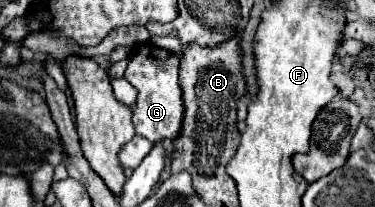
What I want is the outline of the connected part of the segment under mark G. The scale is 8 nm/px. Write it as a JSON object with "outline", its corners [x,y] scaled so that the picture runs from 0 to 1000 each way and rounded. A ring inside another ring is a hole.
{"outline":[[[405,208],[363,217],[347,256],[347,401],[368,430],[357,614],[368,652],[405,691],[427,671],[464,671],[485,604],[485,440],[475,411],[475,314],[475,266]]]}

